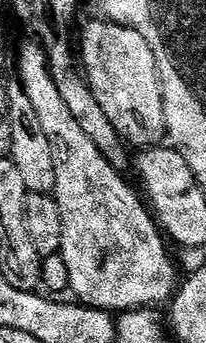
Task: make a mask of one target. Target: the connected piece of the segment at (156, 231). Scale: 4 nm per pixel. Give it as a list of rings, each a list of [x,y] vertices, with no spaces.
[[[32,43],[27,45],[19,53],[19,74],[17,80],[23,85],[25,95],[29,97],[29,103],[33,103],[33,111],[37,115],[37,119],[41,119],[41,131],[45,131],[45,135],[51,144],[51,155],[53,157],[53,167],[55,168],[55,188],[53,196],[57,207],[61,211],[61,247],[59,253],[63,258],[65,267],[69,273],[68,286],[70,292],[76,293],[78,300],[82,304],[92,309],[105,309],[108,311],[130,311],[132,309],[145,309],[148,307],[158,306],[158,301],[166,302],[168,298],[174,294],[177,288],[177,277],[175,281],[175,265],[171,262],[171,257],[167,254],[168,242],[165,240],[164,234],[161,232],[154,216],[149,212],[148,206],[145,204],[144,198],[138,192],[127,186],[127,181],[123,178],[124,174],[113,168],[109,163],[109,159],[105,159],[105,155],[101,155],[101,151],[97,151],[93,139],[89,139],[89,135],[85,135],[85,131],[81,131],[81,127],[77,123],[77,119],[73,119],[73,115],[69,112],[69,107],[65,107],[65,103],[61,100],[61,95],[57,92],[57,87],[53,83],[53,75],[51,74],[51,66],[47,64],[47,55],[43,52],[38,44]]]

